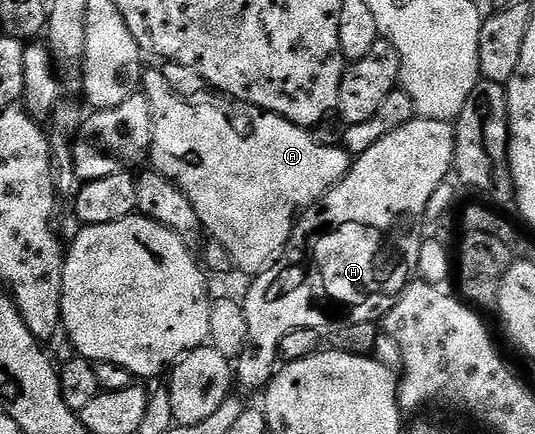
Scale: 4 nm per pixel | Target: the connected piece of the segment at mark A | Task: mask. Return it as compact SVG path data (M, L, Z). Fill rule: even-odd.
M144 70L141 76L141 91L146 95L149 101L149 109L151 110L151 120L153 121L153 137L151 138L151 150L149 159L154 170L159 171L166 179L171 179L185 193L185 197L189 197L189 201L193 201L193 209L197 209L197 217L201 224L202 230L206 232L212 239L216 239L221 245L225 245L225 249L229 249L229 257L235 262L236 268L241 272L244 271L247 277L254 277L260 271L271 266L273 260L282 255L285 250L285 241L290 239L291 231L294 230L297 216L306 211L309 207L314 207L322 200L331 188L335 187L345 176L347 170L351 167L353 159L350 154L342 146L326 147L323 143L318 143L314 139L312 132L305 127L299 127L296 123L290 123L288 119L282 119L280 115L271 115L271 140L268 141L267 147L259 144L259 139L255 135L242 135L237 128L231 124L231 119L223 111L218 111L215 107L198 107L195 103L186 103L181 96L175 95L175 91L171 88L171 83L159 71Z

